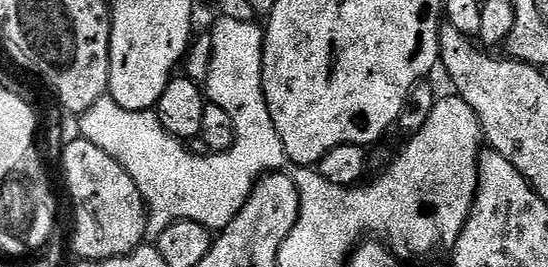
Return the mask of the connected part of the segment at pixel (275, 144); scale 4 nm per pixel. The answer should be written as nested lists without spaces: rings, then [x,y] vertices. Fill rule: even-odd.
[[[220,17],[218,21],[211,30],[211,63],[207,66],[205,94],[210,105],[225,108],[225,112],[229,112],[229,120],[233,120],[235,139],[230,148],[194,154],[159,123],[158,113],[126,110],[109,96],[97,100],[97,104],[93,104],[93,108],[89,108],[78,119],[78,133],[97,144],[101,152],[109,152],[109,156],[113,156],[113,160],[117,160],[117,164],[121,164],[121,168],[125,168],[125,172],[133,176],[133,184],[137,184],[143,203],[147,205],[147,238],[151,240],[159,239],[165,228],[175,222],[196,222],[212,232],[218,231],[224,224],[231,222],[237,212],[241,212],[245,200],[251,195],[251,189],[264,177],[265,172],[282,171],[283,165],[288,165],[289,162],[263,95],[264,27],[258,21],[229,20],[225,17]]]

